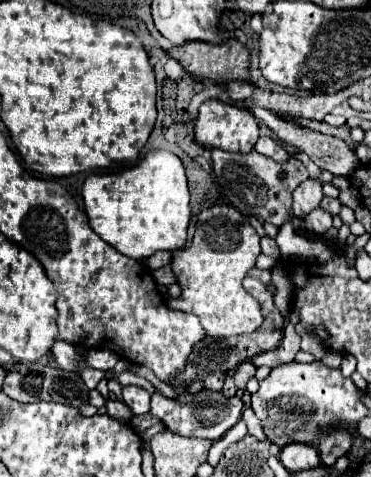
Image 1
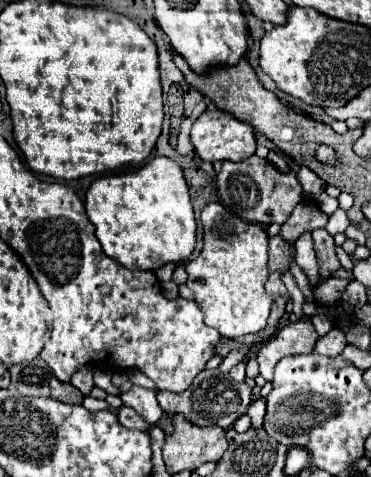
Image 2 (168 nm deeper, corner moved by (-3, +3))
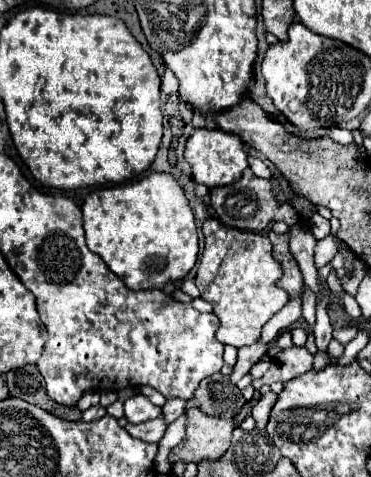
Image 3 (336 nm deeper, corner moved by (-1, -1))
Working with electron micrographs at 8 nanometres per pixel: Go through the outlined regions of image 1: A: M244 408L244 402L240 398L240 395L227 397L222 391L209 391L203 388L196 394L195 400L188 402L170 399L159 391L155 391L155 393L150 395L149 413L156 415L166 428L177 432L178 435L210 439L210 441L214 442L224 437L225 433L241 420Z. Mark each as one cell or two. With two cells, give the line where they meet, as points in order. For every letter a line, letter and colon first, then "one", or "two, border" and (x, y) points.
A: one

